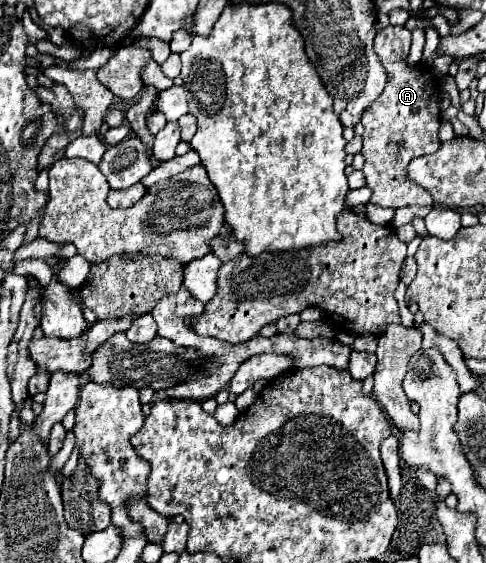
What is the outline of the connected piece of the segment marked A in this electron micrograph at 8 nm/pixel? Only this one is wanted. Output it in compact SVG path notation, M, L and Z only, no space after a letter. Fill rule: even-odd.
M386 26L378 30L374 38L374 50L380 56L380 62L388 74L386 86L362 114L364 126L364 178L366 186L372 190L370 204L382 208L404 208L404 206L432 206L432 196L418 184L406 178L406 166L412 158L430 154L440 146L438 140L438 126L440 126L440 80L432 70L424 68L410 68L406 64L406 56L410 50L410 30L404 26ZM434 82L434 92L432 92Z

